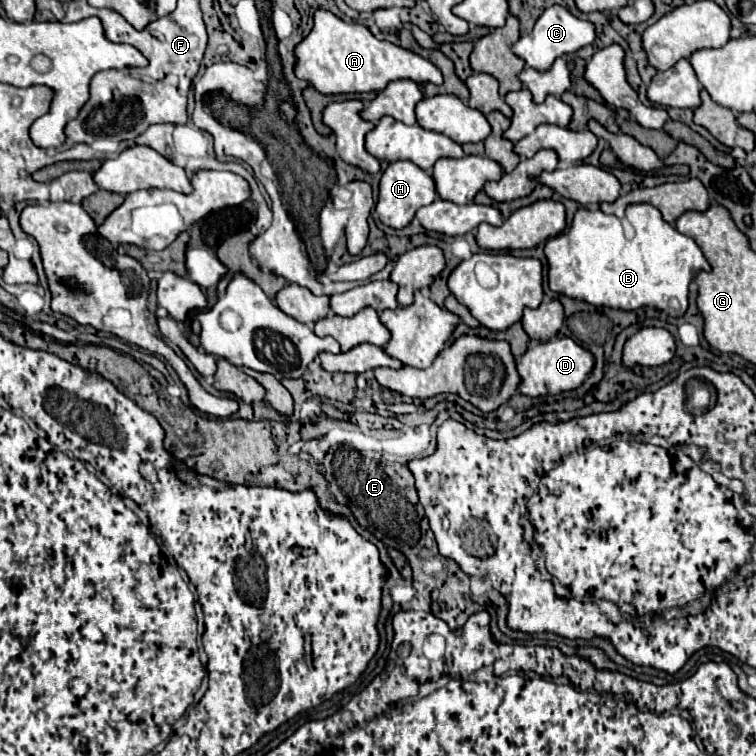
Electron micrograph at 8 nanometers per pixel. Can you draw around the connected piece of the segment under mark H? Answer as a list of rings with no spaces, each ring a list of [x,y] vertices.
[[[398,160],[398,162],[392,162],[380,178],[380,194],[376,202],[376,212],[382,224],[390,228],[406,228],[412,222],[416,210],[426,204],[432,204],[434,200],[436,200],[436,186],[434,186],[432,176],[428,176],[422,168],[418,168],[410,160]]]

